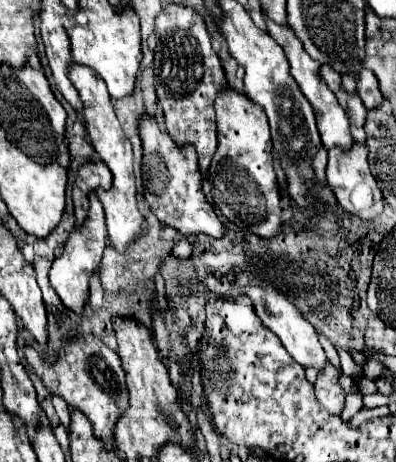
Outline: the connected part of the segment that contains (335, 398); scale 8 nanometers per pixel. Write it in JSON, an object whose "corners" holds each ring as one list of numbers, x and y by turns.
{"corners":[[328,364,324,372,318,374,318,380,314,384,314,392,316,392,316,398,320,402,320,406,328,412,328,414,334,414,334,416,340,416,342,412,342,398,346,396,342,386,338,384,338,370]]}

